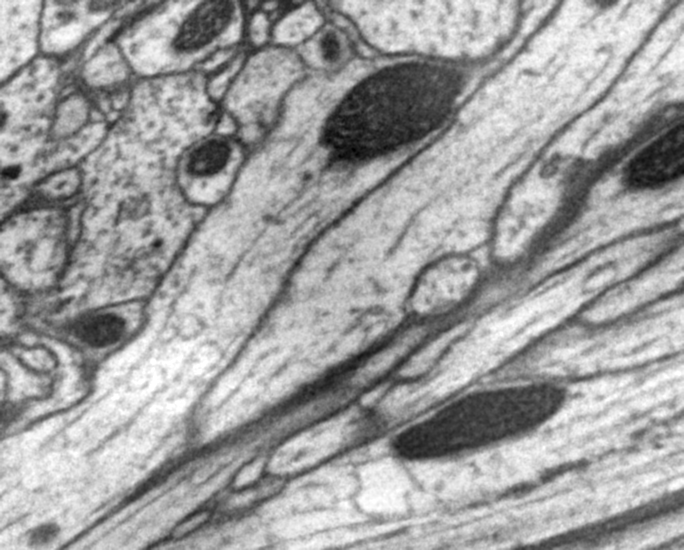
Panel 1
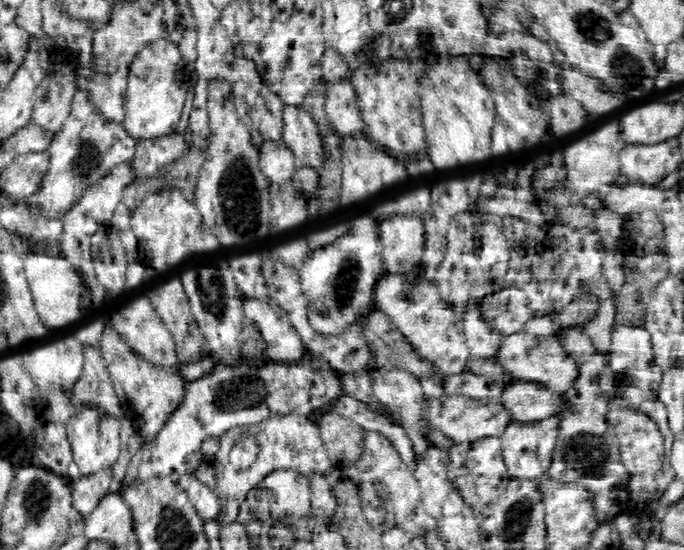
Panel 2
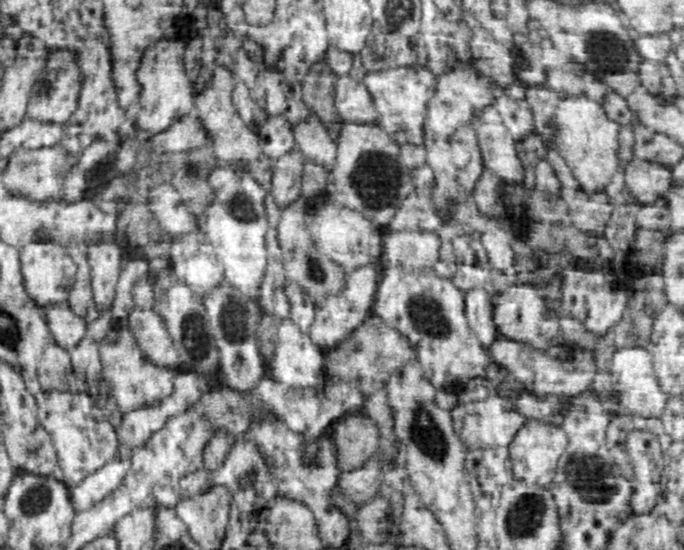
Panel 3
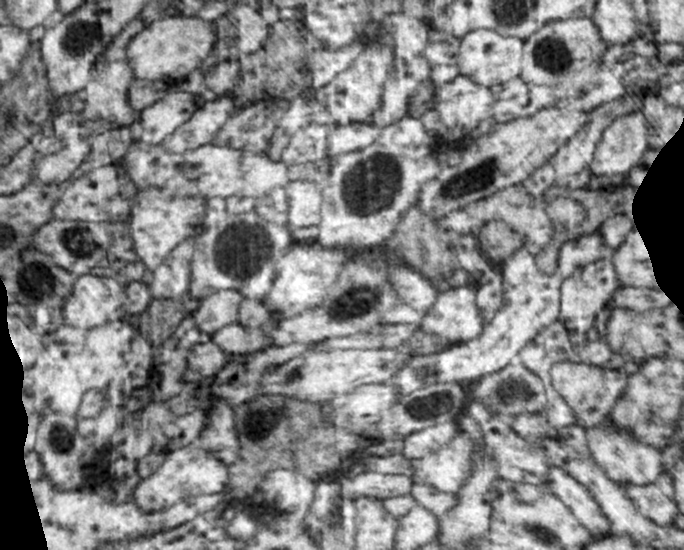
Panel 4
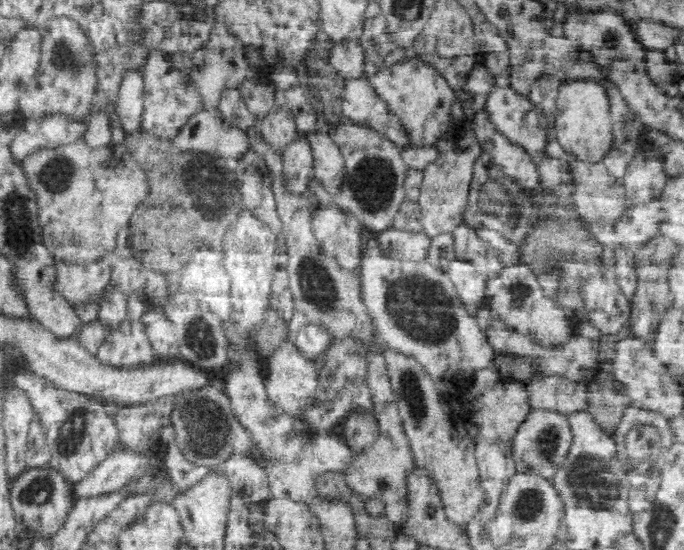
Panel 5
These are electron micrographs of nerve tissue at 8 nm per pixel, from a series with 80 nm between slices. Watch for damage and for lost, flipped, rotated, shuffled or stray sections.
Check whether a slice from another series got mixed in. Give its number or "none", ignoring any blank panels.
1

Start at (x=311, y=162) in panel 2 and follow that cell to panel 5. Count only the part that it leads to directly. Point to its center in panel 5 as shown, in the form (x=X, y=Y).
(x=328, y=162)

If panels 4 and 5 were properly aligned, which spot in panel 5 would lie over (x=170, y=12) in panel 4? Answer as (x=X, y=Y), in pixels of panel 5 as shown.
(x=622, y=132)

